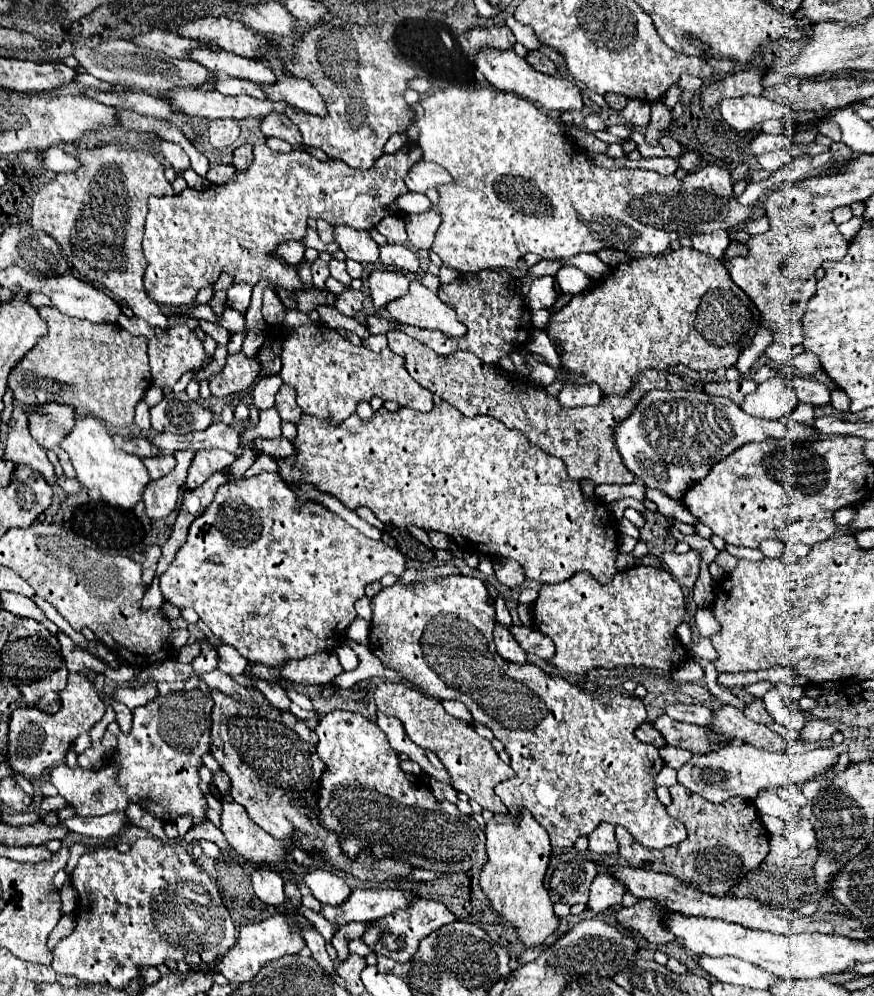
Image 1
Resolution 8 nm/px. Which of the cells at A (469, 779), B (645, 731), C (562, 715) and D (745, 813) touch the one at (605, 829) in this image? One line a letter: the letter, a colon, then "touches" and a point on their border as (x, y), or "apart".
A: apart
B: apart
C: touches (599, 825)
D: touches (615, 839)

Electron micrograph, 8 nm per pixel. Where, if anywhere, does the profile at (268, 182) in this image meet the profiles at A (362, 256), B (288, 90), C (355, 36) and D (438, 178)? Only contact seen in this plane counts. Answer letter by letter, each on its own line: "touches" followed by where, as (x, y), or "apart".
A: touches (350, 226)
B: apart
C: touches (355, 168)
D: touches (407, 172)

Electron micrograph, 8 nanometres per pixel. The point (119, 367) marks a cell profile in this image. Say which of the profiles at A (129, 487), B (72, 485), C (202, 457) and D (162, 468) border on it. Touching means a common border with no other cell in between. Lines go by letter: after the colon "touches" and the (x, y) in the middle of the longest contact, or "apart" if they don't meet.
A: touches (92, 416)
B: apart
C: apart
D: apart

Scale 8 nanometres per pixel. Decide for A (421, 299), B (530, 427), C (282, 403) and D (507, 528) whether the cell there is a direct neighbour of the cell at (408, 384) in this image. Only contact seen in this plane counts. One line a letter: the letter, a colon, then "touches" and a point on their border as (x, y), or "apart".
A: apart
B: touches (410, 374)
C: touches (295, 397)
D: touches (328, 419)

